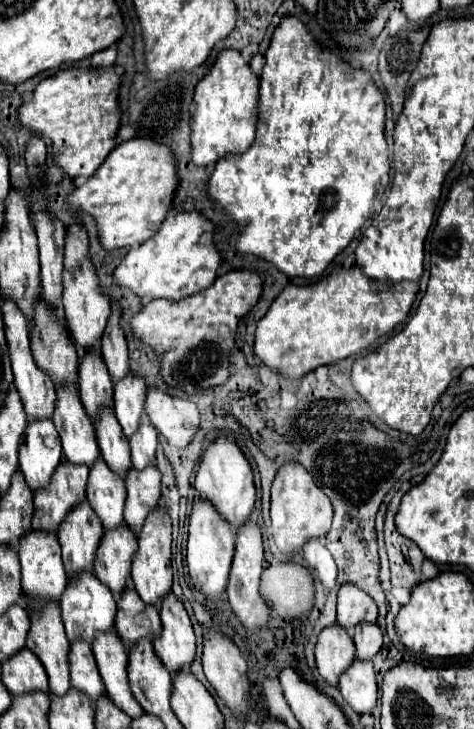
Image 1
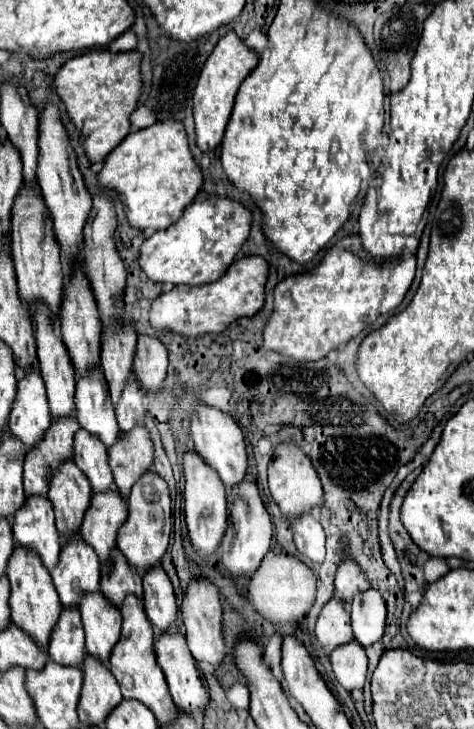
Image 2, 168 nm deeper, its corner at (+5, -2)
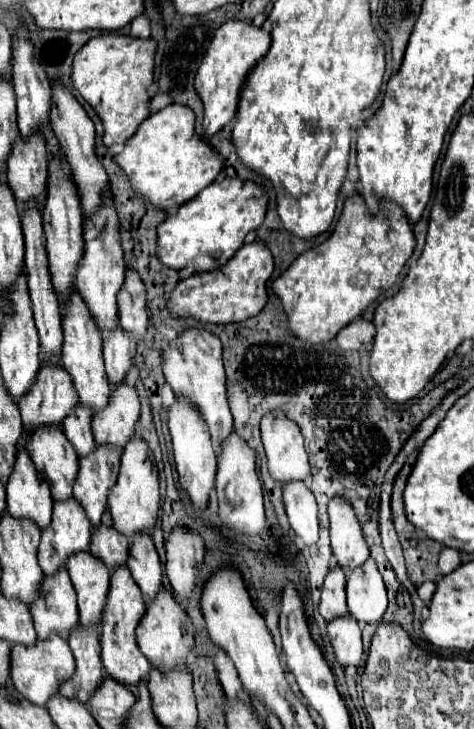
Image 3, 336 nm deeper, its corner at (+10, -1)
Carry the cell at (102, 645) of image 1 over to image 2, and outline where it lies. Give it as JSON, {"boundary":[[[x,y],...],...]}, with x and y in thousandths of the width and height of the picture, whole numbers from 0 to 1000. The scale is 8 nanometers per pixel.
{"boundary":[[[188,816],[188,822],[171,822],[171,849],[184,896],[226,912],[234,893],[255,874],[255,841],[238,838],[213,816]]]}

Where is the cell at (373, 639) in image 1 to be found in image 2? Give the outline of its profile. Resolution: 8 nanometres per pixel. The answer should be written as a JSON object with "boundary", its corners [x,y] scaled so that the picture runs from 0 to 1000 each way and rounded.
{"boundary":[[[770,811],[770,816],[753,816],[741,827],[741,860],[749,879],[762,888],[783,888],[795,882],[812,863],[812,824],[795,811]]]}

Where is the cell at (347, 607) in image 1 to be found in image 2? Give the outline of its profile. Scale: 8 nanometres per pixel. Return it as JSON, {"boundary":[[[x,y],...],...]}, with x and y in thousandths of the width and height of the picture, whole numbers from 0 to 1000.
{"boundary":[[[728,767],[707,789],[707,819],[719,822],[724,827],[741,827],[741,822],[778,808],[778,797],[770,794],[770,789],[762,789],[762,781],[741,770]]]}

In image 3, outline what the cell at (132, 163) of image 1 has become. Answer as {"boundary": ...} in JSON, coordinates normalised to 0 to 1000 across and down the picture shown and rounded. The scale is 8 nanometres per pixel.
{"boundary":[[[359,143],[316,156],[291,181],[262,198],[262,206],[245,211],[245,222],[274,244],[283,263],[350,291],[371,280],[384,283],[405,274],[405,269],[451,250],[473,228],[468,211],[414,181],[414,156],[388,143]]]}

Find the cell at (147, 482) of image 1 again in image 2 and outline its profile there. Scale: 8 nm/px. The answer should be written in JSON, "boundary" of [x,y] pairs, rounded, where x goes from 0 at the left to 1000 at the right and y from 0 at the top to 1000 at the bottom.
{"boundary":[[[289,586],[272,597],[255,597],[243,613],[230,616],[230,638],[243,652],[247,676],[268,684],[276,668],[323,638],[323,608],[306,586]]]}

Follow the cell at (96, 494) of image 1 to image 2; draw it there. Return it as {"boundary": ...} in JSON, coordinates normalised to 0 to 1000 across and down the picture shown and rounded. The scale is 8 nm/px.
{"boundary":[[[179,588],[158,597],[158,638],[179,649],[196,676],[222,676],[238,671],[238,646],[230,641],[226,613]]]}

